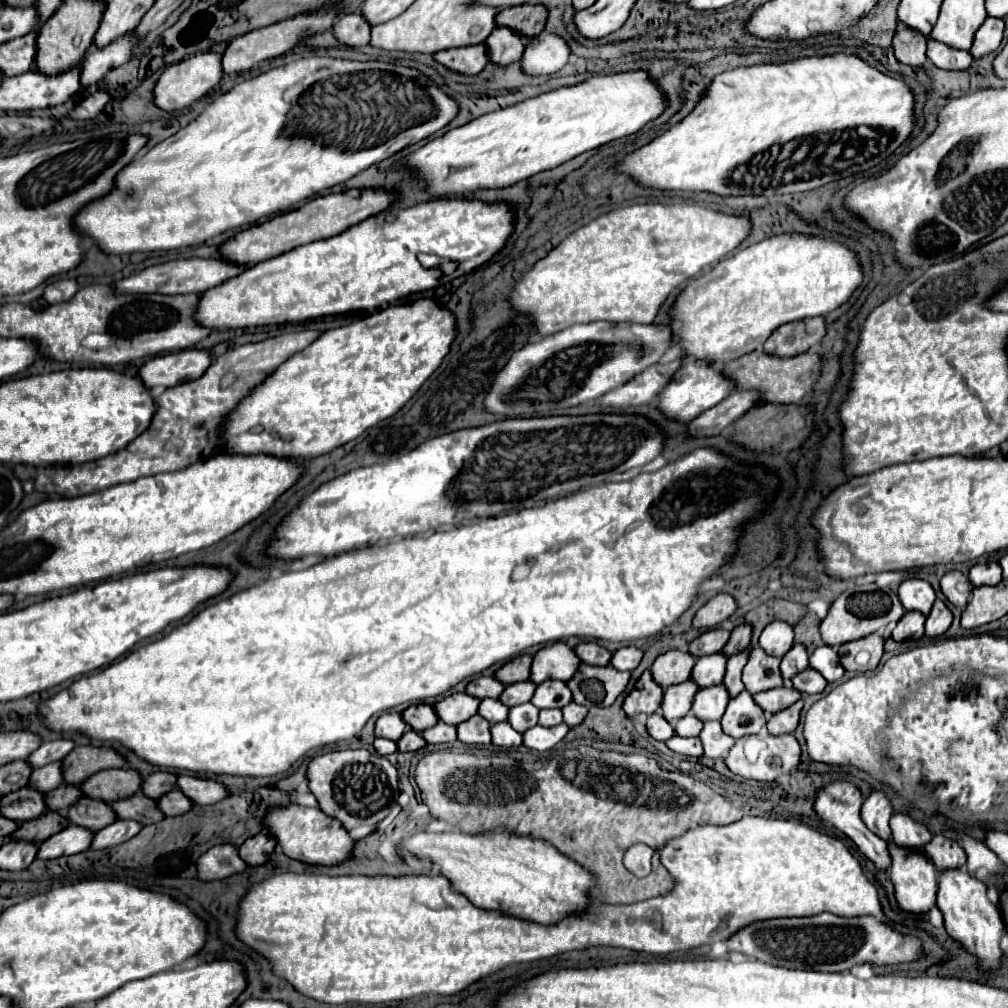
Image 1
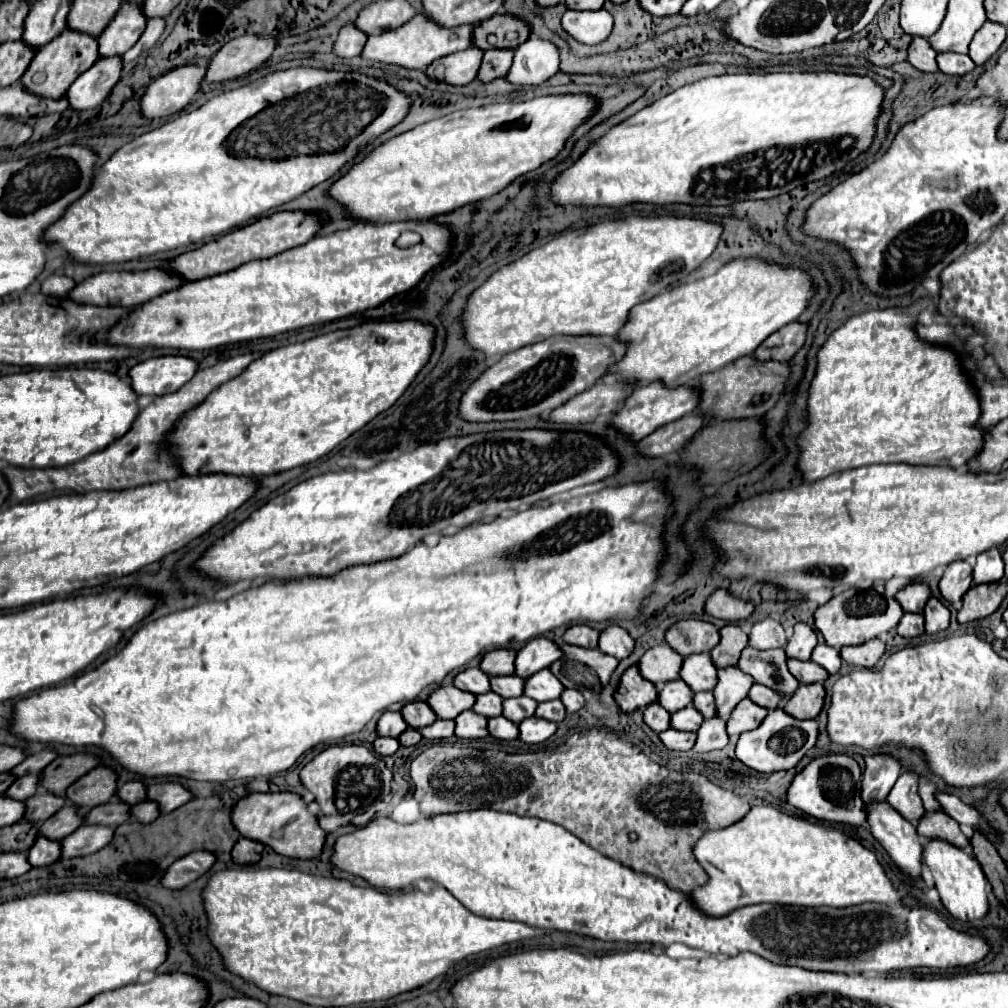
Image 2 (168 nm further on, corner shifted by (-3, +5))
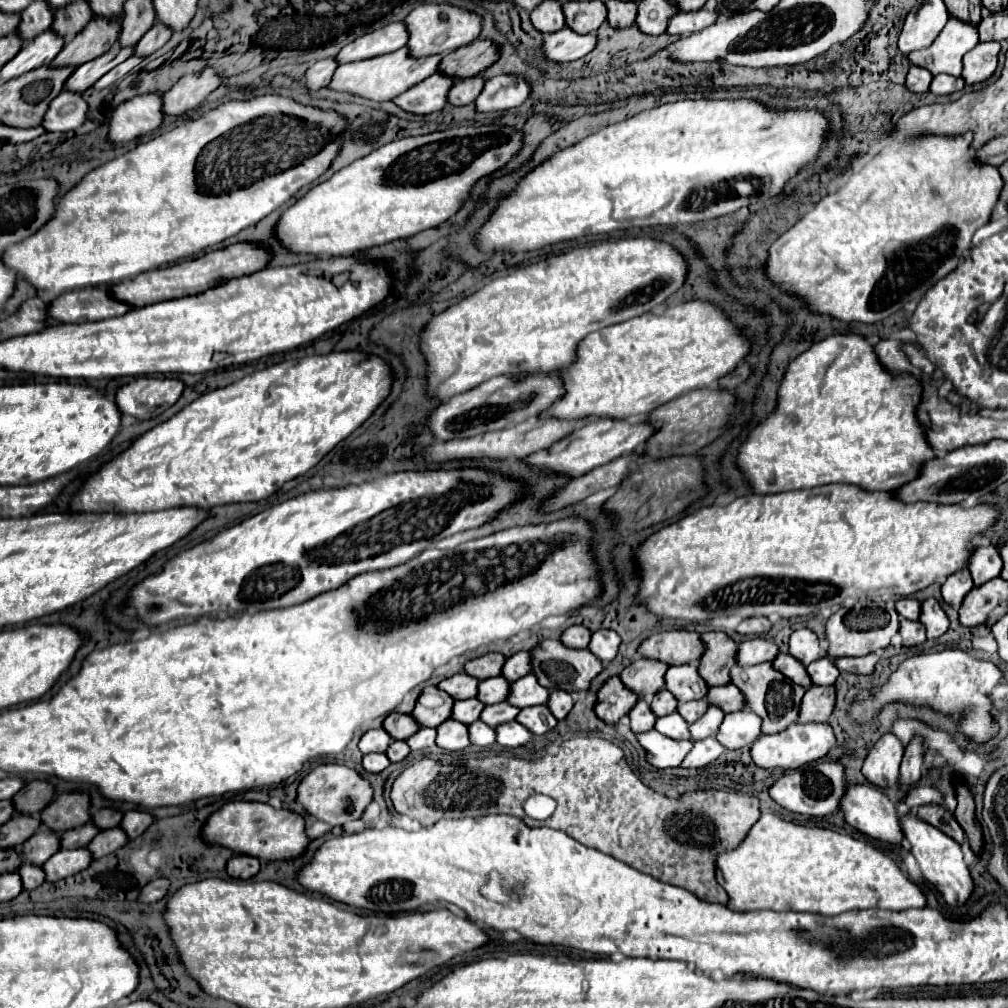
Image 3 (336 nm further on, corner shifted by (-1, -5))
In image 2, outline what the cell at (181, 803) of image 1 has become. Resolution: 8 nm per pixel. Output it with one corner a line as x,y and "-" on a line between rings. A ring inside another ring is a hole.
143,800
143,802
139,802
139,804
135,804
135,806
131,808
131,820
141,822
141,824
149,824
149,822
153,822
157,816
159,816
157,804
153,804
153,802
149,804
147,800

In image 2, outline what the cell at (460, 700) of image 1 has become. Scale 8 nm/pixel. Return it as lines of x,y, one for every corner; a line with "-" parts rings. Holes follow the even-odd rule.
439,686
429,694
427,704
433,708
437,718
455,720
463,710
469,710
475,704
475,696
455,686

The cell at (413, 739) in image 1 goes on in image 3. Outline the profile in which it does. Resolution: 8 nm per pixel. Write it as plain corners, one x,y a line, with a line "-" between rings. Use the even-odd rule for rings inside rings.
393,742
391,746
389,746
389,750
387,750
387,756
389,756
389,760
391,762
401,762
407,754
411,752
411,748
405,744
405,742

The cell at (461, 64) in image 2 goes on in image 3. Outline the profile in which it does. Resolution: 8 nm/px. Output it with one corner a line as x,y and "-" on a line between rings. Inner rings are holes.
437,72
417,86
411,86
405,94
397,96
393,102
399,104
403,110
413,114
429,114
443,110
449,104
449,90
455,86
457,78
451,78
443,72

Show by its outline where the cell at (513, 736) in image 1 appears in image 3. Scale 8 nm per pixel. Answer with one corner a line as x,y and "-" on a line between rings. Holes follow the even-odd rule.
481,720
469,724
469,736
471,736
471,744
475,746
491,746
497,742
497,732

